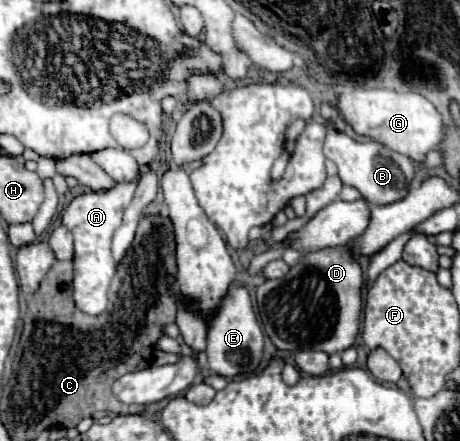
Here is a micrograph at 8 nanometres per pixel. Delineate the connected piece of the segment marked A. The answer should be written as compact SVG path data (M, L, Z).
M137 181L117 183L109 191L93 191L75 197L63 213L61 223L71 229L75 237L75 305L87 315L99 315L107 307L107 291L115 275L115 259L111 255L111 239L115 229L121 225L123 211L135 195Z

